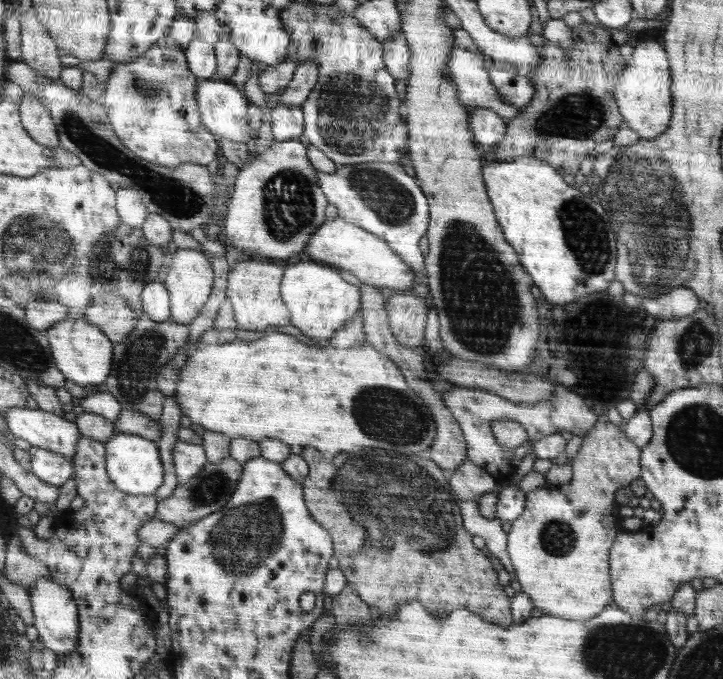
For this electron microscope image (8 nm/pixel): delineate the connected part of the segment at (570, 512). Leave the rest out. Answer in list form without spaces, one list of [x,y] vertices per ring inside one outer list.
[[[568,483],[565,485],[566,488],[563,486],[548,486],[546,484],[544,487],[537,488],[525,494],[524,512],[512,522],[511,529],[507,533],[507,551],[514,571],[516,572],[516,580],[520,583],[523,592],[530,596],[534,606],[542,609],[545,614],[561,616],[563,619],[588,620],[593,619],[594,616],[600,614],[605,607],[609,607],[613,604],[611,577],[609,572],[610,548],[612,548],[612,544],[614,544],[614,540],[616,540],[618,533],[622,533],[624,530],[618,530],[618,526],[616,526],[616,522],[614,522],[612,516],[594,514],[594,512],[584,512],[584,510],[582,510],[582,502],[584,502],[584,500],[582,500],[580,496],[576,498],[576,492],[570,494]]]

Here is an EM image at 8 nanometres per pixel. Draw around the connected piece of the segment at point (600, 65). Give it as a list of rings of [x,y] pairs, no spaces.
[[[584,22],[572,28],[572,52],[558,46],[548,40],[543,47],[539,48],[540,62],[538,62],[535,73],[528,75],[536,88],[536,95],[520,110],[518,116],[514,116],[508,122],[508,130],[505,138],[491,150],[496,150],[496,156],[490,154],[490,159],[498,161],[511,161],[522,154],[532,154],[534,158],[546,161],[553,165],[565,180],[570,184],[577,184],[578,172],[582,172],[582,164],[591,160],[591,152],[595,155],[606,140],[614,140],[618,129],[624,122],[621,106],[616,104],[616,83],[621,82],[622,71],[626,70],[627,62],[622,58],[618,39],[614,39],[614,32],[609,28],[595,26]]]

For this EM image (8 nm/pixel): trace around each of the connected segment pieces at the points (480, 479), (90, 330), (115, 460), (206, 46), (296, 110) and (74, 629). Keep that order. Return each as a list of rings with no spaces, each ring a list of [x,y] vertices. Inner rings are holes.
[[[466,459],[464,463],[447,473],[449,484],[457,500],[472,500],[499,487],[498,480],[486,472],[481,465]]]
[[[68,318],[50,328],[48,332],[58,369],[62,373],[84,387],[104,386],[114,369],[113,361],[117,344],[106,335],[100,326],[91,324],[86,319],[73,320]]]
[[[118,432],[108,443],[109,472],[114,484],[136,496],[154,495],[158,487],[165,482],[165,468],[162,464],[160,450],[155,442],[144,436]]]
[[[194,36],[184,51],[189,57],[189,69],[194,76],[202,76],[203,79],[218,77],[216,47],[213,44]]]
[[[280,103],[272,109],[270,122],[274,141],[301,138],[305,132],[304,109],[301,106]]]
[[[40,578],[34,588],[30,588],[32,604],[34,607],[36,626],[39,638],[44,646],[52,649],[56,654],[66,654],[76,651],[81,643],[81,609],[74,596],[72,588],[60,584],[56,578]]]

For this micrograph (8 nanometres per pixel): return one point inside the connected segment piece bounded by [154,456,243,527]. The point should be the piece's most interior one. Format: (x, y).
(207, 493)

